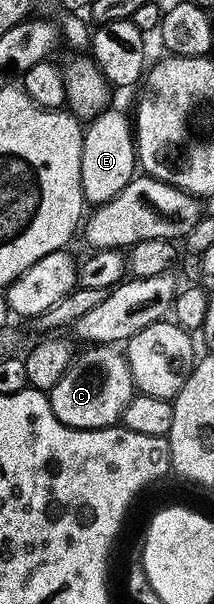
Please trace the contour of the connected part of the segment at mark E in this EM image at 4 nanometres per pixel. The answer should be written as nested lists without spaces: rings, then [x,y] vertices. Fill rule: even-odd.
[[[117,106],[93,117],[85,125],[82,134],[82,157],[80,158],[80,182],[82,194],[91,205],[106,204],[136,175],[136,141],[132,120],[122,113]],[[90,124],[90,125],[89,125]],[[135,168],[135,169],[134,169]]]

